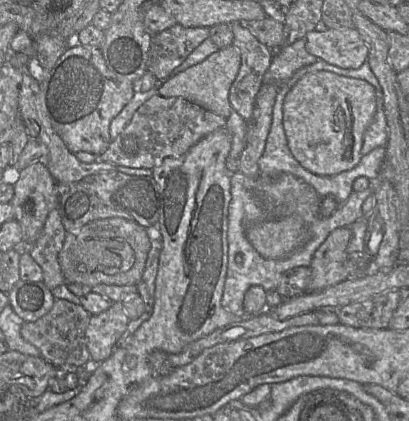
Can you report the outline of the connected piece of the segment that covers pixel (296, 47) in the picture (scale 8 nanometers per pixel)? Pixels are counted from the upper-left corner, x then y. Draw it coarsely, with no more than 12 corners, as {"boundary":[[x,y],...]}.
{"boundary":[[305,39],[275,50],[263,84],[281,87],[318,58]]}

